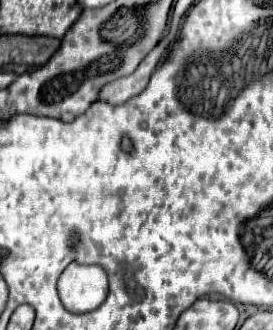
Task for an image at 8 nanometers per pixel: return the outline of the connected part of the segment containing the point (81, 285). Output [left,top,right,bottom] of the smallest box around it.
[58,262,108,312]

